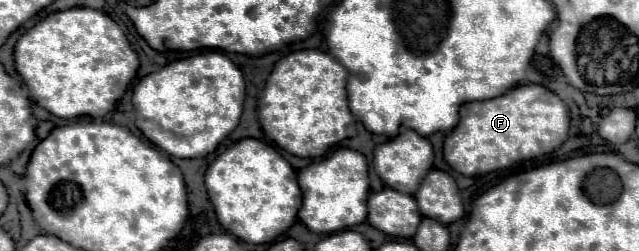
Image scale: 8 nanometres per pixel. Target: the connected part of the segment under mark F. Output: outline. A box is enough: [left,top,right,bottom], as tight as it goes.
[444,85,568,175]

